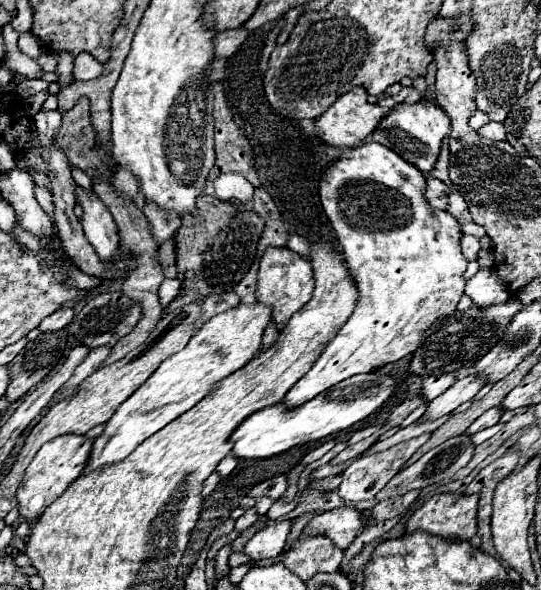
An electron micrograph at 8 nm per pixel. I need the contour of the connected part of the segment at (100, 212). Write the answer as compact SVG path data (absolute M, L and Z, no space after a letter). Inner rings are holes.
M77 185L75 197L77 197L77 205L83 207L81 223L89 243L95 247L97 255L103 261L109 259L119 245L117 223L111 219L111 213L107 211L107 207L103 207L103 201L99 199L99 195L95 195L93 189L87 191Z

